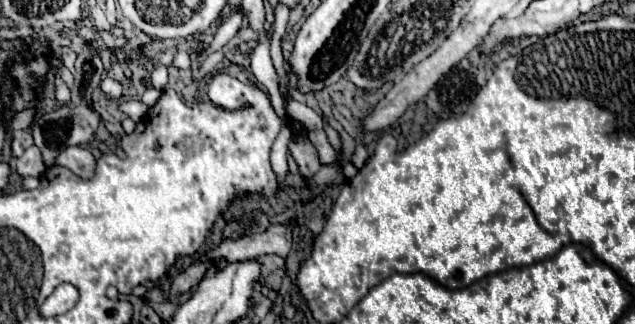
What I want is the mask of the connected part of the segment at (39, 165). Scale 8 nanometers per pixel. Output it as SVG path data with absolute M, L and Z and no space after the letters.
M30 146L28 150L24 150L24 154L18 158L18 166L16 166L20 178L28 178L28 176L42 176L46 166L42 160L42 154L38 152L36 146Z

